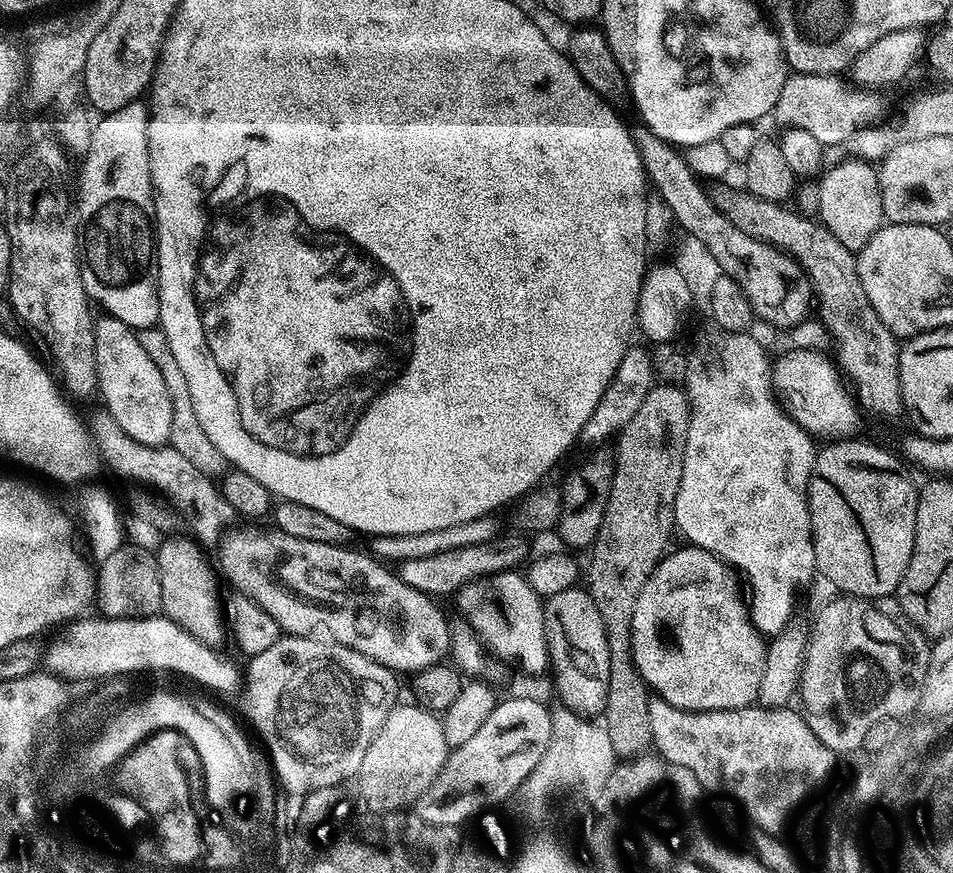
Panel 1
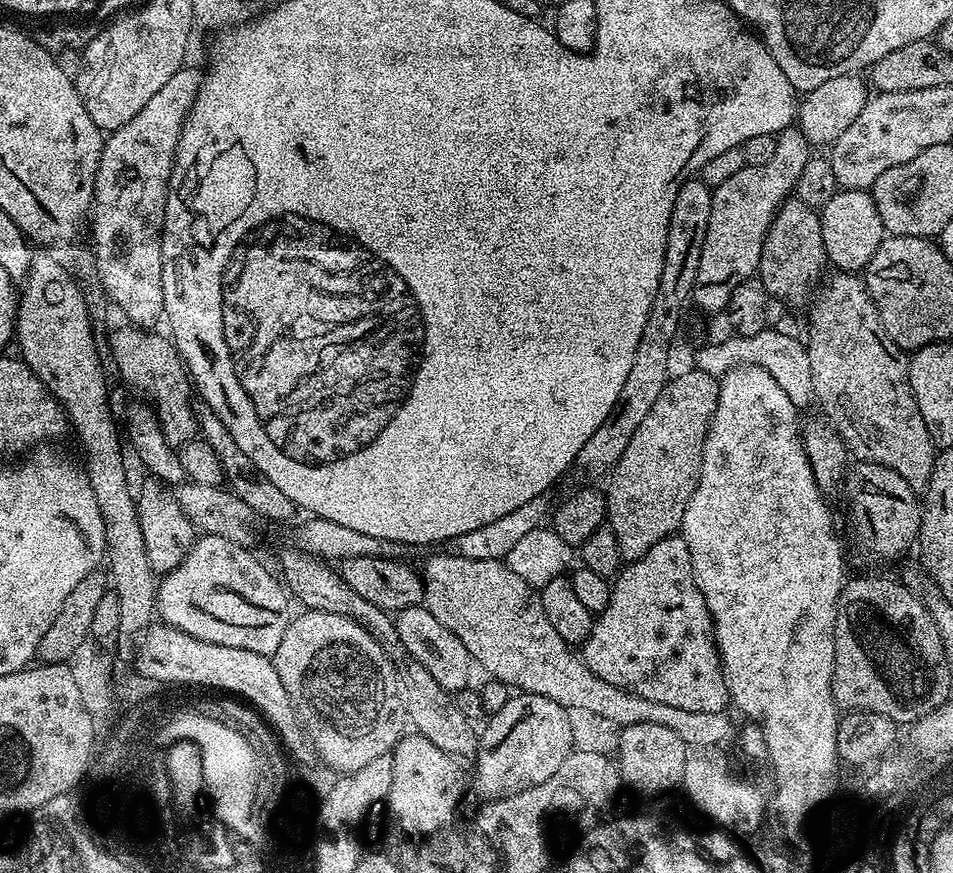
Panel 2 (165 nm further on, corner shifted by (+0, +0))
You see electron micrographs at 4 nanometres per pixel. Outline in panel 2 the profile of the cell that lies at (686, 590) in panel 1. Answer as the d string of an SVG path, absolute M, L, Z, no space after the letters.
M677 534L662 538L662 542L654 542L650 550L642 558L625 563L621 567L618 575L612 584L610 602L604 612L595 617L592 633L587 636L582 645L582 661L599 679L605 679L616 687L625 688L642 698L653 699L654 702L665 703L667 706L674 706L681 710L688 711L708 711L721 712L729 707L730 695L728 693L728 681L724 674L724 669L720 662L720 652L716 648L716 634L712 631L712 615L702 598L700 588L696 585L696 579L692 573L692 563L690 562L690 550L686 546L683 535Z

